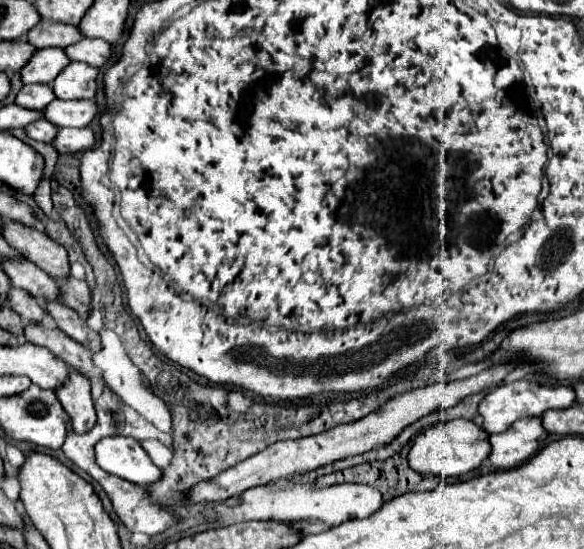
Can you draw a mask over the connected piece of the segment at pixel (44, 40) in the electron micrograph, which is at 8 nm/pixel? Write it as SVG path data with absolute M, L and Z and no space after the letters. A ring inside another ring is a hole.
M41 19L39 25L35 25L35 29L29 31L27 41L31 45L35 45L37 49L41 47L67 47L65 43L73 45L81 39L81 29L75 25L67 25L67 23L57 23L51 19Z

